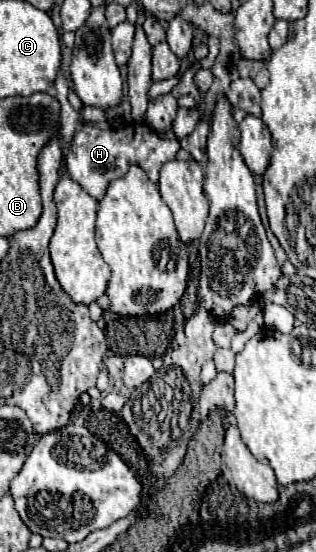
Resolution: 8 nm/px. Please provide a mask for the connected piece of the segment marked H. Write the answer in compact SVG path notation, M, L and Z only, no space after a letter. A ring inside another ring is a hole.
M86 124L72 140L72 146L66 154L66 166L70 178L76 180L92 198L100 200L102 194L106 192L106 186L122 178L122 174L126 174L126 170L132 164L140 166L152 182L158 182L160 166L168 160L174 160L178 150L180 150L180 142L176 138L172 140L162 138L158 132L154 132L144 124L126 124L116 130L114 128L100 130L96 126Z

